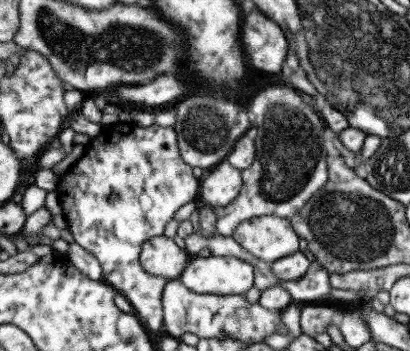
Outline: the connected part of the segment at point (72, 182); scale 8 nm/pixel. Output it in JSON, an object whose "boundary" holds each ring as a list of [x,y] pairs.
{"boundary":[[[119,122],[101,127],[98,134],[90,138],[82,156],[58,177],[56,201],[73,241],[94,255],[101,266],[100,280],[114,287],[130,303],[135,316],[148,333],[156,333],[159,328],[162,329],[161,294],[168,280],[150,275],[142,269],[138,262],[141,244],[153,236],[162,235],[166,222],[178,208],[198,196],[199,181],[192,175],[191,166],[180,158],[173,128],[155,123],[148,128]]]}

